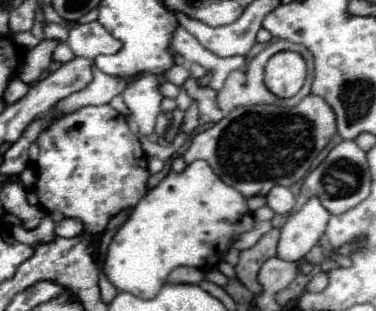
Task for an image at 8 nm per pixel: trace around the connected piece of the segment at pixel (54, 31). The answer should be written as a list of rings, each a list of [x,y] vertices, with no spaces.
[[[44,23],[44,33],[48,39],[60,39],[66,41],[68,27],[66,25],[56,25],[56,23]]]

